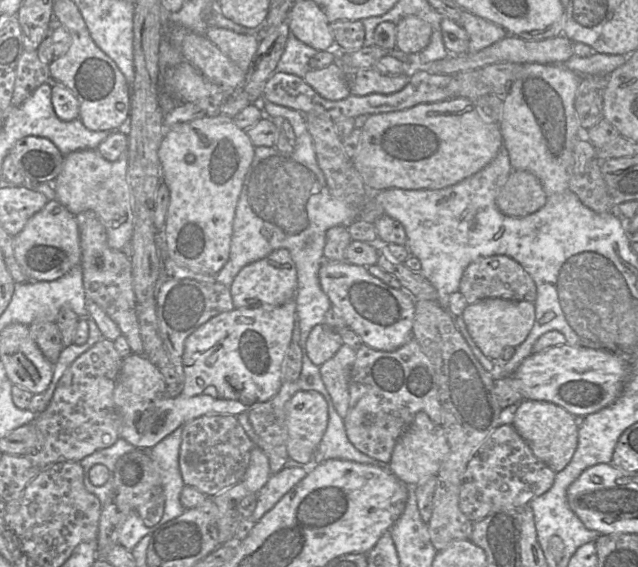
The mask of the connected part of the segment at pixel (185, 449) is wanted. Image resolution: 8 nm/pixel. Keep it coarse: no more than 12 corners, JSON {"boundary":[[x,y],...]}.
{"boundary":[[234,415],[183,425],[184,484],[214,497],[241,481],[254,443]]}

